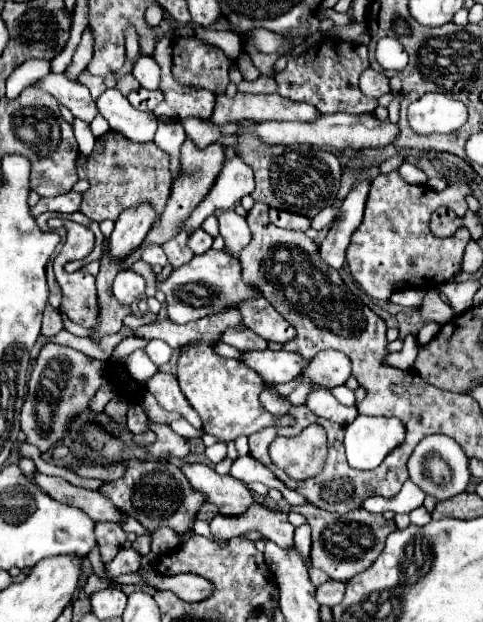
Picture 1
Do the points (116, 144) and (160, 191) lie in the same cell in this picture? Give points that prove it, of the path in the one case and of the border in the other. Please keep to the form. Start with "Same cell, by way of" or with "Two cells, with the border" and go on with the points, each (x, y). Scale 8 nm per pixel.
Same cell, by way of (141, 169), (153, 194)

